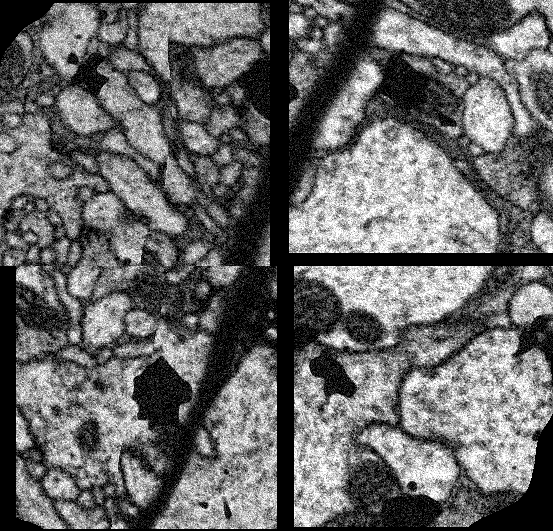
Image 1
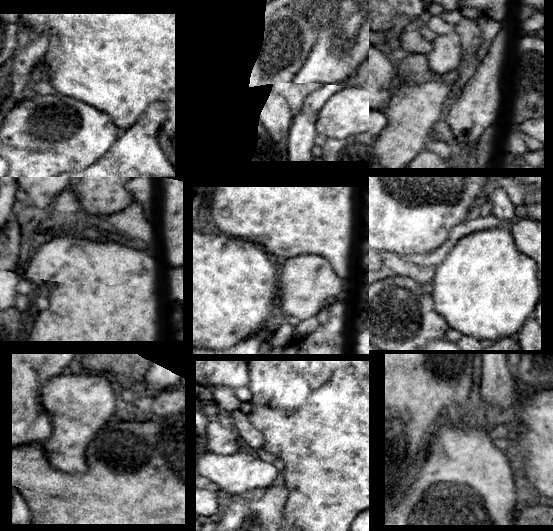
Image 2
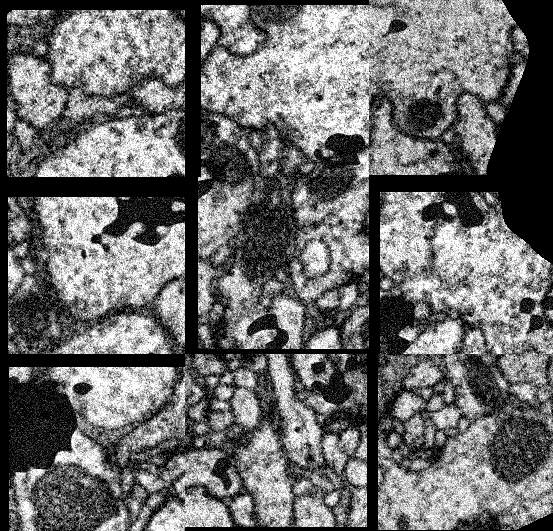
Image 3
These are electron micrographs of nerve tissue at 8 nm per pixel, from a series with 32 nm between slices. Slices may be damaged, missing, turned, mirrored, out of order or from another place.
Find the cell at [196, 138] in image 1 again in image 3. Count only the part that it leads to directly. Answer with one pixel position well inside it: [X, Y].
[246, 406]

